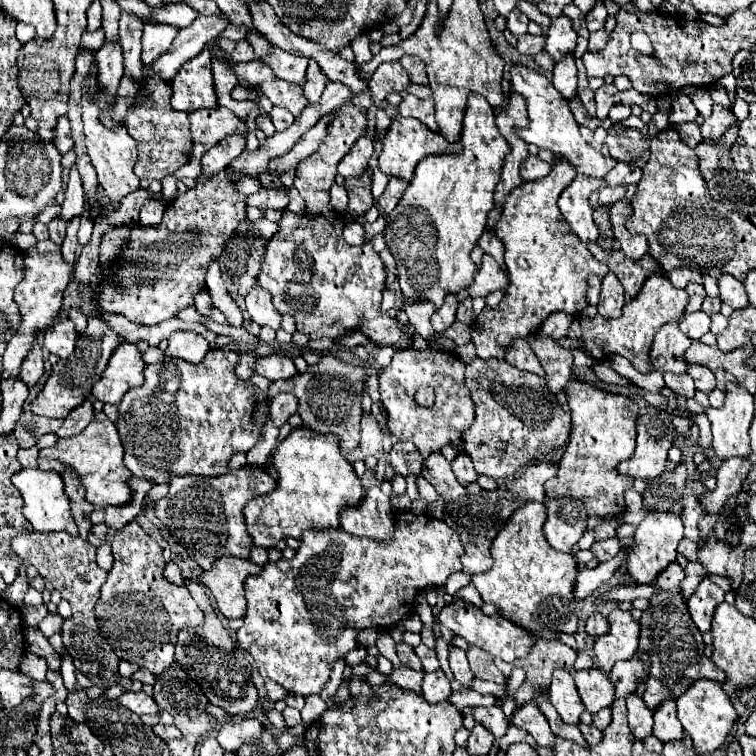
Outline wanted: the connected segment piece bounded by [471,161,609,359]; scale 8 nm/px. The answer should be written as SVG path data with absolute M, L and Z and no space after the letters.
M555 161L553 169L547 177L543 177L541 181L531 181L531 183L523 183L523 185L515 187L509 193L509 197L505 199L501 217L495 223L495 233L505 245L505 265L507 265L511 283L507 287L507 293L501 299L501 303L497 307L485 307L479 313L477 321L471 325L471 343L475 345L479 359L489 359L489 357L503 359L505 351L509 347L513 347L513 339L517 339L517 337L525 339L529 335L535 335L539 331L541 323L553 311L585 309L587 307L587 301L585 301L587 277L589 275L605 277L609 273L609 267L605 267L603 263L593 259L593 255L589 253L587 247L581 247L581 241L577 241L577 237L571 233L569 225L565 223L565 219L559 213L559 207L557 207L559 193L565 187L569 187L573 179L575 179L573 167L567 161Z

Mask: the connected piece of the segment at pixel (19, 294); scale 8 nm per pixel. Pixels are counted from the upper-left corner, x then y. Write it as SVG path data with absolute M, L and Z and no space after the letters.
M51 239L39 241L37 245L29 247L25 251L25 279L17 285L15 289L15 303L19 305L21 313L21 325L13 339L7 345L7 351L3 355L3 373L1 379L15 379L19 377L21 363L33 349L35 335L49 327L55 317L61 315L61 301L63 301L63 291L71 281L71 265L67 265L61 257L61 247L53 245Z

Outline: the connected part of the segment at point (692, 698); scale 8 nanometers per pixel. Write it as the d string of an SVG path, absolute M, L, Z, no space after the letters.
M701 679L697 683L693 683L679 699L677 699L677 717L683 725L683 729L687 731L687 735L693 739L693 745L697 749L699 755L707 755L717 751L727 735L731 733L735 721L739 719L739 713L735 711L735 707L729 701L729 695L723 691L723 687L717 681L709 681L709 679Z

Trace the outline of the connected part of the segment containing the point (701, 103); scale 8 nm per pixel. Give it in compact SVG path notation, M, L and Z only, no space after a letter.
M699 89L699 91L695 91L695 93L691 95L691 99L693 99L693 105L697 107L699 115L707 119L707 117L711 115L711 105L713 105L713 99L711 99L711 95L709 95L707 91Z

